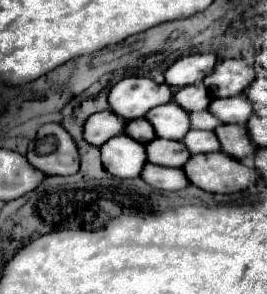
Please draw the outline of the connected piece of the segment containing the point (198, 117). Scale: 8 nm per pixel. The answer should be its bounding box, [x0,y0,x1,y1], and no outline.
[189,111,221,131]

